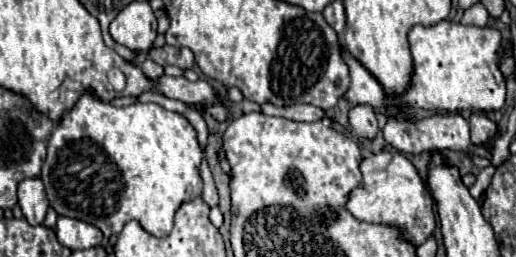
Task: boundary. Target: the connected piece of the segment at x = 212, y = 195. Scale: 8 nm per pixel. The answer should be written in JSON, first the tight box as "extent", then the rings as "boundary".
{"extent":[200,156,218,206],"boundary":[[[204,156],[204,162],[200,164],[200,176],[204,180],[202,198],[206,200],[208,206],[218,206],[218,190],[216,190],[216,184],[214,184],[214,178],[212,178],[212,172],[210,172],[210,166],[208,166],[206,156]]]}

